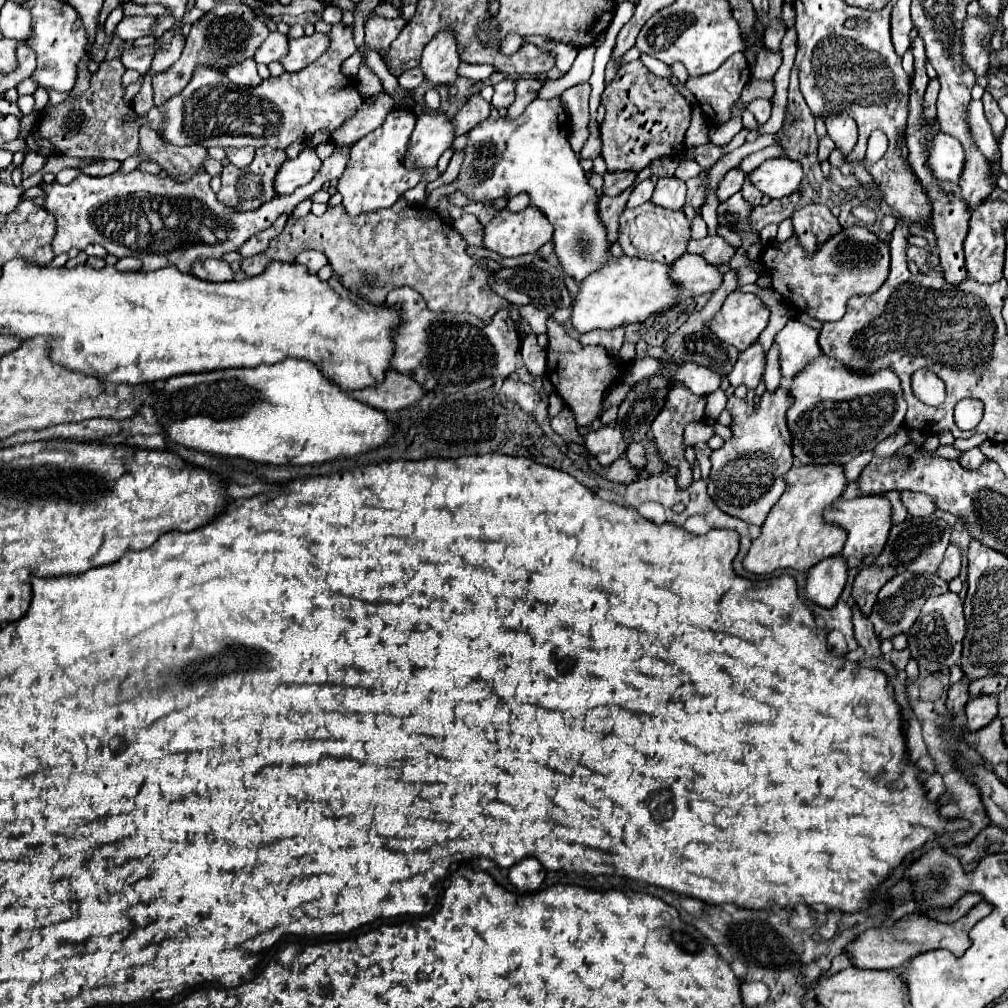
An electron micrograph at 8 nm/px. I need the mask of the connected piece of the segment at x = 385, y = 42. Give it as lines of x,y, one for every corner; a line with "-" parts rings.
374,16
366,22
366,44
376,52
382,52
384,48
388,50
390,42
400,34
400,30
404,26
406,26
404,18
388,20
388,18
376,18

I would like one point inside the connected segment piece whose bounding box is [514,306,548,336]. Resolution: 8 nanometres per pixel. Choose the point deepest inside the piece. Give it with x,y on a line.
537,319

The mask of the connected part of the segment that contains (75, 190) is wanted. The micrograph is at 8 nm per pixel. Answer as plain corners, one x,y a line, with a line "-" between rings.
346,146
338,148
322,162
310,184
294,190
290,196
276,196
264,206
248,212
230,210
230,206
218,202
210,188
210,174
206,170
198,170
186,182
172,176
160,178
136,168
130,174
114,172
102,178
78,174
66,186
58,182
46,184
46,210
54,214
58,222
54,252
62,254
70,248
84,250
88,244
100,244
116,258
138,256
144,262
144,272
166,266
176,266
180,272
190,272
190,266
196,260
220,258
226,252
238,250
252,234
272,226
278,216
290,216
294,208
304,198
318,192
326,180
330,182
342,176
348,162
348,152
350,148

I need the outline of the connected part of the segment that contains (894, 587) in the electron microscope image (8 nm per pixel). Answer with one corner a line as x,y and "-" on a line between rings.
902,572
902,574
894,576
878,592
878,600
874,604
874,610
868,616
870,622
874,624
874,634
878,638
882,638
882,640
894,638
898,634
908,634
908,630
916,622
916,618
920,614
920,608
926,602
926,598
938,596
938,594
944,594
944,592
948,592
948,584
944,580
940,580
940,578
936,578
936,574
910,574
910,572

